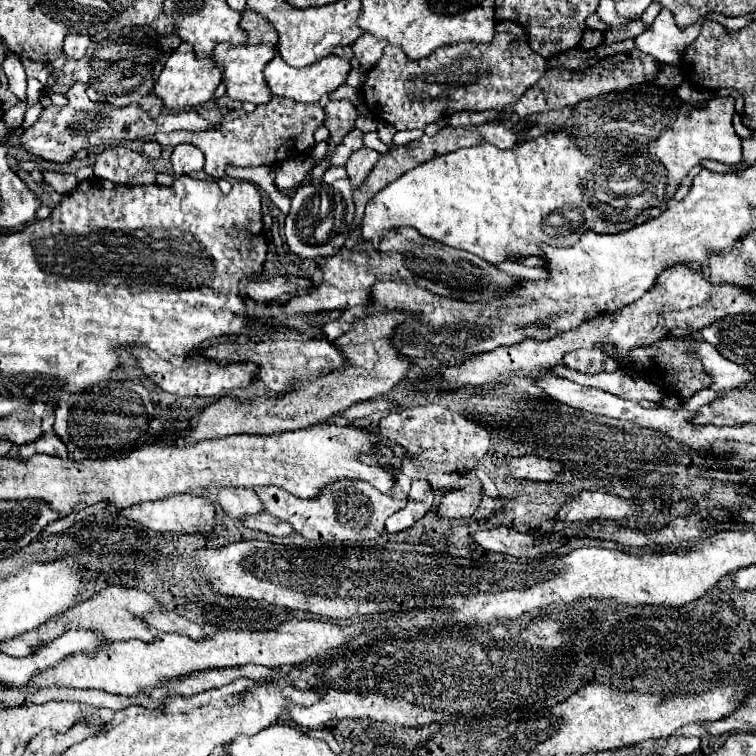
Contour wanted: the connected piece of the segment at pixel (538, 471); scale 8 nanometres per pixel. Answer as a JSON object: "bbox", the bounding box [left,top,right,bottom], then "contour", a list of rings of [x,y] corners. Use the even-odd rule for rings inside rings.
{"bbox":[509,454,561,482],"contour":[[[531,454],[525,458],[513,458],[509,468],[515,478],[529,478],[529,480],[545,482],[545,480],[553,480],[553,472],[557,472],[561,464],[555,460],[547,460],[547,458]]]}

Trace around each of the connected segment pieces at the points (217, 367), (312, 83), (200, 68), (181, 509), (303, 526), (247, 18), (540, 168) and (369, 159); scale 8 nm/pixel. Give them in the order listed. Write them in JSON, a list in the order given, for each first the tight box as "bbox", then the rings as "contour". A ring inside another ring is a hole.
[{"bbox":[131,346,259,398],"contour":[[[141,346],[131,348],[131,354],[139,358],[141,370],[145,370],[145,374],[153,382],[157,382],[165,392],[175,394],[175,396],[207,396],[207,398],[231,396],[231,390],[253,386],[255,374],[259,372],[259,366],[253,364],[253,362],[235,362],[235,364],[229,364],[229,366],[221,366],[221,364],[200,355],[192,356],[193,360],[190,366],[177,368],[171,362],[163,360],[161,356],[157,356],[155,352],[151,352],[149,348],[141,348]]]},{"bbox":[265,56,351,102],"contour":[[[275,56],[267,66],[265,66],[265,80],[271,88],[271,92],[275,96],[285,96],[285,98],[293,98],[295,102],[319,102],[325,94],[329,94],[331,90],[339,88],[345,78],[347,78],[347,72],[351,70],[351,64],[349,60],[345,58],[339,58],[339,56],[325,56],[323,60],[315,62],[315,64],[309,64],[305,68],[291,68],[289,64],[285,64],[281,60],[281,56]]]},{"bbox":[151,42,221,110],"contour":[[[181,42],[181,46],[177,50],[171,52],[165,68],[161,70],[151,94],[157,96],[165,108],[173,108],[173,110],[181,110],[181,108],[195,108],[199,104],[205,104],[207,100],[211,100],[215,88],[221,84],[221,74],[219,68],[215,68],[215,64],[211,64],[211,60],[199,60],[191,48],[191,44]]]},{"bbox":[121,496,219,534],"contour":[[[171,496],[167,500],[157,500],[157,502],[141,502],[137,506],[131,506],[121,512],[123,516],[141,522],[143,526],[155,530],[155,532],[181,532],[181,534],[203,534],[211,532],[217,522],[219,508],[203,496]]]},{"bbox":[255,480,407,544],"contour":[[[351,480],[329,484],[327,488],[323,488],[323,496],[319,496],[319,500],[301,500],[297,496],[287,494],[281,488],[255,488],[255,490],[259,492],[259,496],[263,496],[267,512],[281,520],[291,522],[295,532],[301,534],[303,538],[323,542],[341,540],[347,544],[373,540],[381,536],[385,520],[399,508],[403,508],[403,504],[407,502],[407,496],[399,488],[395,488],[395,496],[383,496],[379,494],[379,490],[371,488],[371,484]]]},{"bbox":[239,10,277,44],"contour":[[[245,10],[241,14],[239,26],[247,36],[247,44],[277,44],[277,36],[275,30],[271,30],[271,24],[267,24],[267,20],[263,20],[261,16],[255,16],[255,12]]]},{"bbox":[361,84,743,264],"contour":[[[647,84],[643,88],[633,88],[633,90],[629,88],[625,92],[597,96],[593,100],[585,100],[579,106],[575,106],[573,116],[569,118],[569,122],[557,132],[549,132],[549,134],[533,138],[533,140],[523,140],[521,144],[517,144],[511,150],[501,150],[493,144],[477,144],[477,146],[471,146],[471,148],[461,148],[461,150],[443,154],[439,158],[431,158],[431,160],[423,162],[419,168],[413,168],[413,170],[405,172],[401,178],[391,182],[387,188],[377,192],[373,196],[373,200],[367,204],[365,218],[363,218],[363,224],[361,224],[361,236],[363,236],[363,240],[373,242],[373,246],[377,246],[389,230],[397,230],[401,226],[413,226],[425,238],[443,242],[443,244],[453,246],[453,248],[467,250],[471,254],[481,256],[483,260],[487,260],[491,264],[501,264],[501,262],[507,262],[507,260],[515,262],[515,260],[521,260],[521,258],[527,258],[527,256],[541,256],[540,244],[570,247],[587,230],[593,230],[597,234],[623,232],[627,228],[635,228],[635,226],[659,216],[661,212],[665,212],[667,204],[673,198],[673,194],[677,192],[681,180],[701,160],[709,158],[709,160],[717,160],[717,162],[723,162],[723,164],[729,164],[729,166],[739,164],[743,160],[743,140],[741,140],[741,136],[737,136],[737,132],[733,128],[733,116],[735,116],[735,98],[733,96],[727,96],[726,98],[716,96],[704,103],[687,104],[687,102],[679,100],[679,96],[673,90],[669,90],[665,86],[657,86],[657,84]],[[555,224],[563,224],[563,232],[567,232],[567,234],[562,236],[556,231],[556,235],[551,236],[551,232],[547,232],[547,228],[555,228]]]},{"bbox":[345,148,381,188],"contour":[[[359,148],[359,152],[353,152],[349,156],[345,168],[347,168],[347,174],[351,178],[353,188],[359,188],[365,182],[365,178],[373,170],[373,166],[377,164],[379,156],[381,154],[377,150],[371,150],[371,148]]]}]

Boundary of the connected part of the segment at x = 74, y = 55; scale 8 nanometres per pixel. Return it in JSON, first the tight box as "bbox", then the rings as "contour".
{"bbox":[63,34,89,60],"contour":[[[69,34],[65,36],[63,52],[67,60],[81,60],[89,48],[89,36],[79,36],[79,34]]]}

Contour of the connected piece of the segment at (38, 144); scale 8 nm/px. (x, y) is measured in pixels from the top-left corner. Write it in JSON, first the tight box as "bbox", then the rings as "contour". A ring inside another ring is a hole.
{"bbox":[21,82,217,162],"contour":[[[77,82],[67,94],[67,106],[47,106],[41,118],[29,126],[23,136],[21,144],[35,156],[49,160],[49,162],[69,162],[77,150],[93,148],[93,146],[109,146],[117,140],[145,140],[157,132],[175,132],[175,130],[213,130],[217,122],[205,120],[195,110],[179,112],[179,114],[159,114],[157,118],[149,118],[139,104],[129,104],[127,108],[107,108],[107,104],[95,104],[85,94],[85,84]]]}

